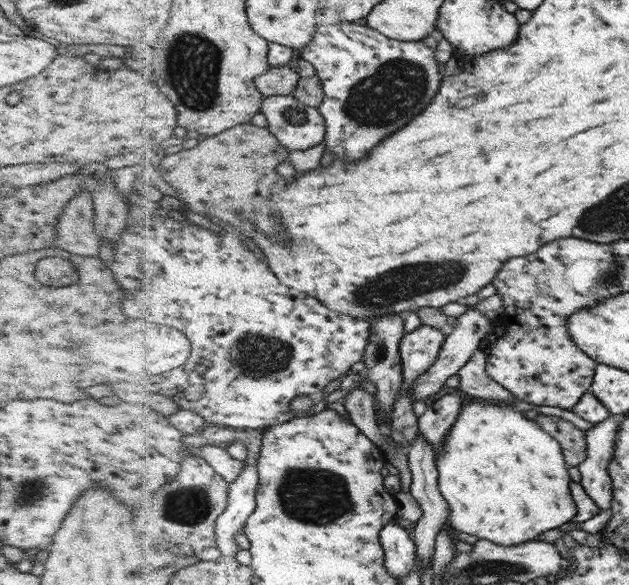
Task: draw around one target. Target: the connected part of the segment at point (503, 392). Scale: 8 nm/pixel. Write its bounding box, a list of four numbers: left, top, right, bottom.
[457,348,518,404]

